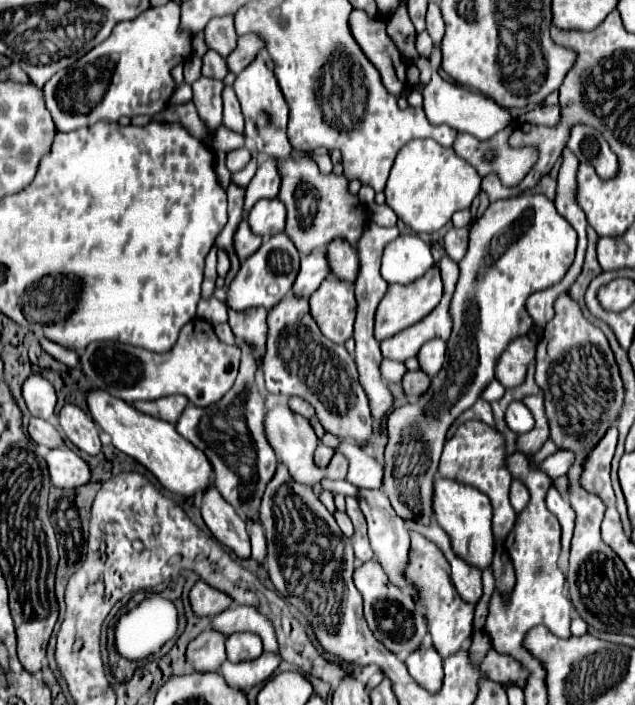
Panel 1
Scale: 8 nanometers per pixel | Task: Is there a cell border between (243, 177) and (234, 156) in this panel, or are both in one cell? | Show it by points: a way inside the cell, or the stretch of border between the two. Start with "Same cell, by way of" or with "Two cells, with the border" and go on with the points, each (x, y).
Two cells, with the border (232, 174), (241, 171), (241, 169), (244, 169), (254, 158)

